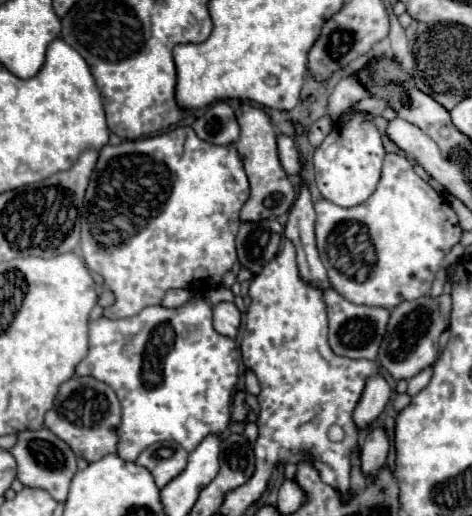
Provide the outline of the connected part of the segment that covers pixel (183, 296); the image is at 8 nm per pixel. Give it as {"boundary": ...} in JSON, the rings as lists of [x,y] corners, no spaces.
{"boundary":[[[168,290],[164,294],[164,300],[160,302],[160,306],[164,308],[178,308],[178,306],[184,306],[190,298],[194,298],[188,290]]]}

